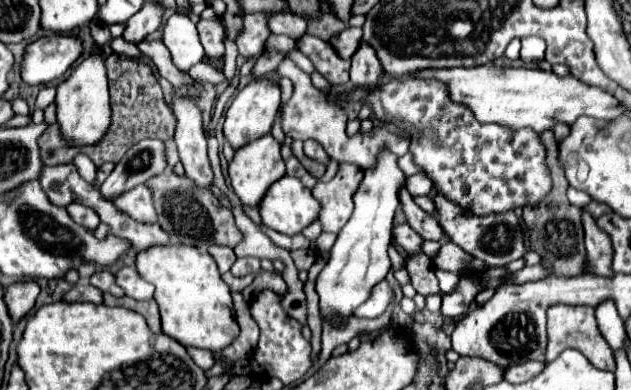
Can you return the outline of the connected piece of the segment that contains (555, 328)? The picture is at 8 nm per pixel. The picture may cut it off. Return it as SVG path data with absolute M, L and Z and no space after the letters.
M557 304L553 310L547 310L547 360L555 360L565 348L581 348L581 352L593 362L599 370L615 370L613 352L607 346L607 340L601 336L595 320L595 310L589 306L565 306Z

